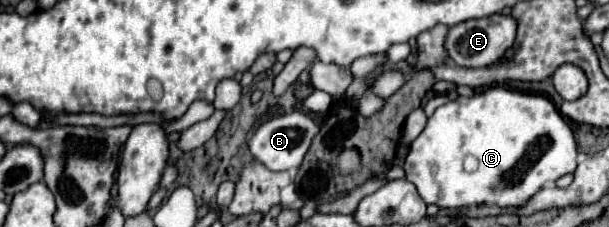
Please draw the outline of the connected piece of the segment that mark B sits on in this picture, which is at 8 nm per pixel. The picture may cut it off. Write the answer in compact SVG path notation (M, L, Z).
M293 109L291 113L263 121L257 127L257 131L247 139L247 147L249 147L249 153L253 155L253 159L261 161L271 171L297 169L311 145L311 139L315 137L315 131L319 131L319 125L301 109Z

